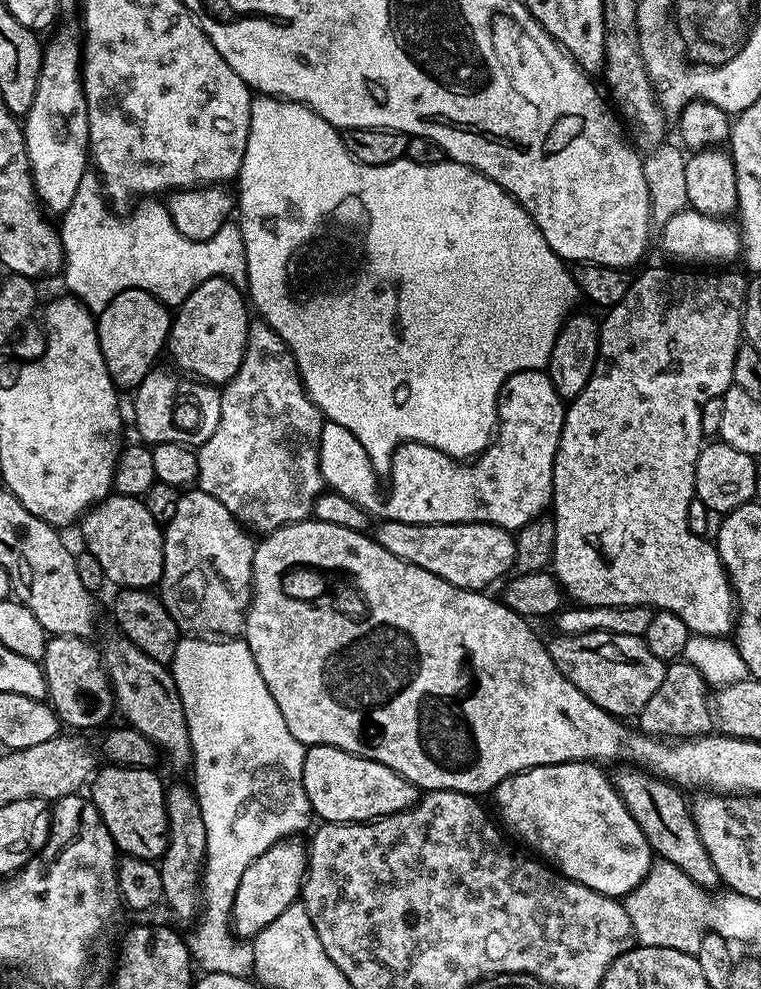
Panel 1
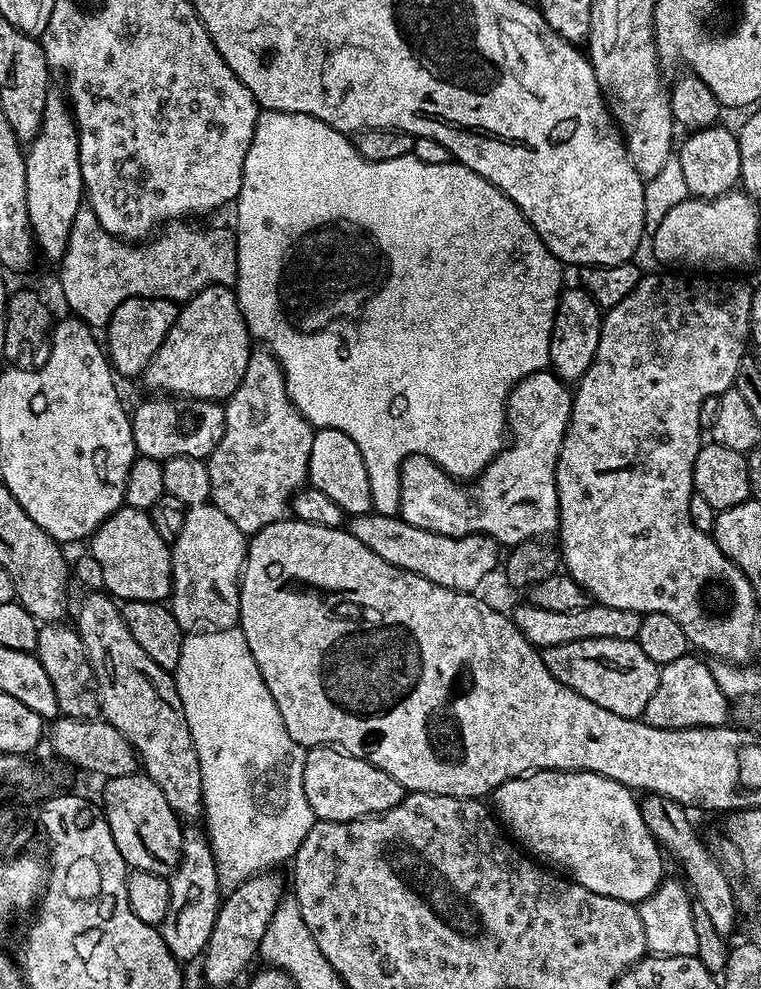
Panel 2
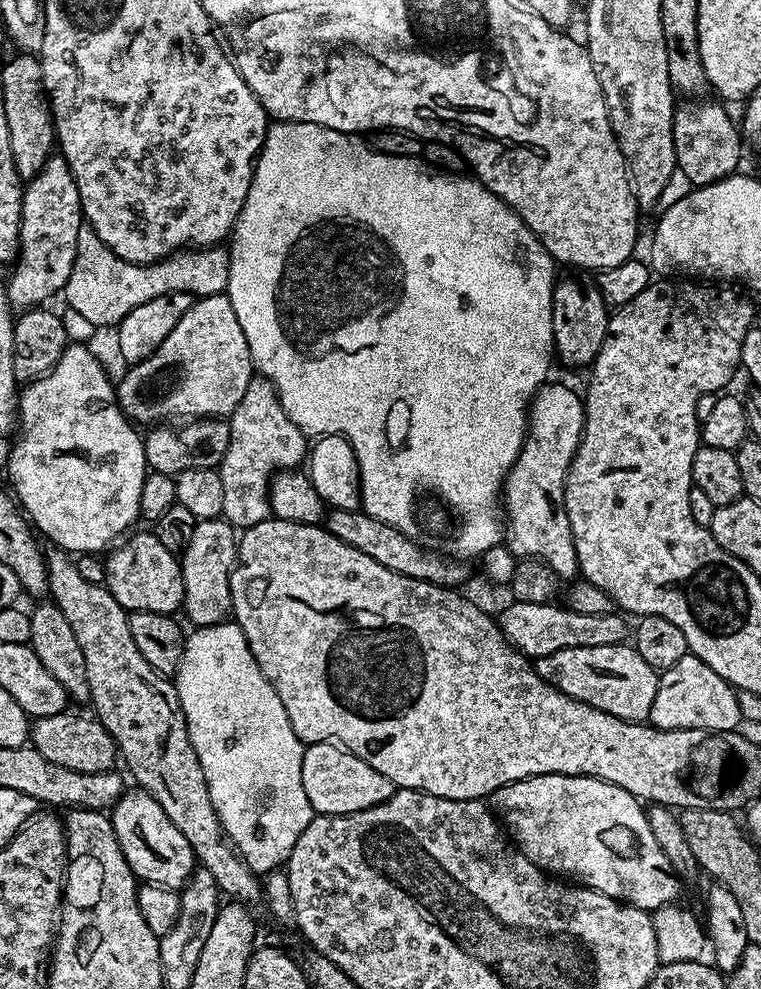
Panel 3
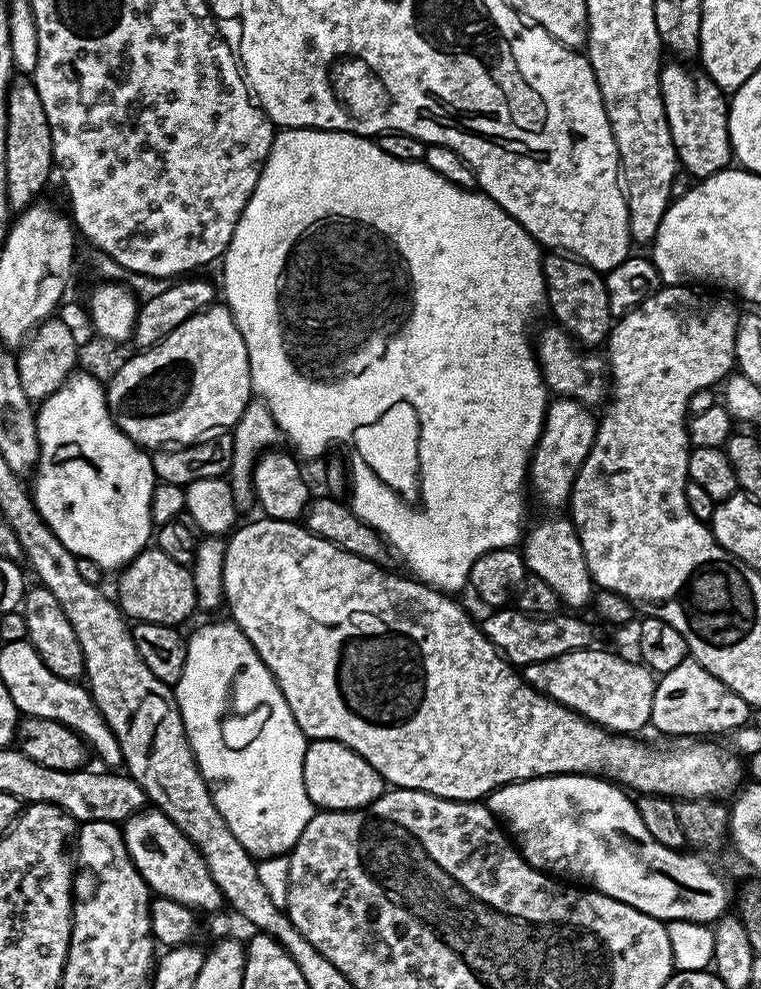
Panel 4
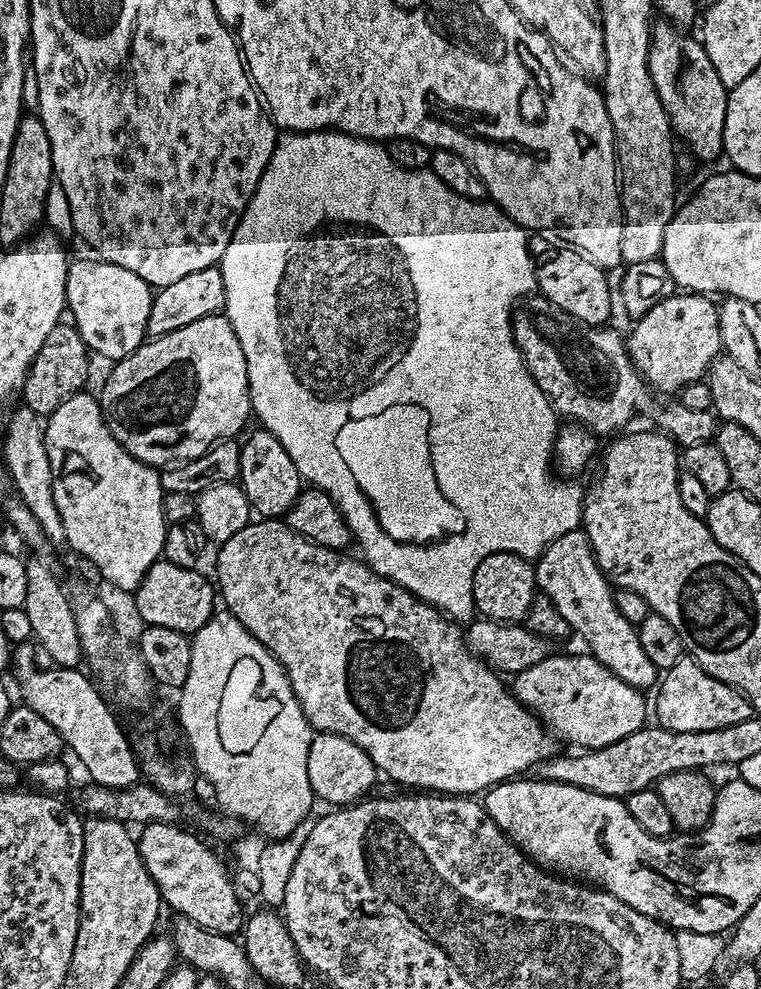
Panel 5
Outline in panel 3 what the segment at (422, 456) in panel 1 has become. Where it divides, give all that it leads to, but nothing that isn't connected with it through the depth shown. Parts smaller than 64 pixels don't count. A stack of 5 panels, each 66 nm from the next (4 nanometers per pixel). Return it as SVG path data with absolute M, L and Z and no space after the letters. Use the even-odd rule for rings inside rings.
M553 382L545 383L536 391L536 395L532 397L531 404L528 405L528 430L524 437L524 445L520 451L520 456L512 463L512 468L509 470L508 475L504 477L504 487L502 489L502 512L506 517L506 523L502 528L502 540L509 551L517 558L535 558L541 564L548 564L556 571L557 577L561 581L568 582L579 573L580 567L578 566L578 554L574 550L574 534L570 530L570 518L564 509L564 479L568 473L568 467L578 446L580 445L580 435L584 432L584 401L581 393L575 392L572 388L567 388L564 384L552 384Z

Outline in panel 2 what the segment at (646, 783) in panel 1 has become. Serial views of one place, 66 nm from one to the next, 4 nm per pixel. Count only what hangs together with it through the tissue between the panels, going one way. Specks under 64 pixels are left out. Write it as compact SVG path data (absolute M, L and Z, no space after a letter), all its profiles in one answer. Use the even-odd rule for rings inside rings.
M645 795L639 801L640 813L650 830L653 840L660 845L665 853L670 852L676 859L684 863L683 879L690 887L694 899L702 902L707 914L714 922L714 927L722 937L731 937L736 928L736 912L738 913L738 892L732 889L724 868L712 857L711 852L700 841L695 830L692 829L692 820L683 804L674 802L665 796Z

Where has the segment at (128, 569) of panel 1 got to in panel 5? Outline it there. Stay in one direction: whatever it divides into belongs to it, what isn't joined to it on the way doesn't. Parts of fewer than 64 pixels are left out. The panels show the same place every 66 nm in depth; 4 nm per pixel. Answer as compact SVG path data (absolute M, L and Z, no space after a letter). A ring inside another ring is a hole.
M158 559L150 570L146 570L135 590L136 612L144 619L145 625L166 626L170 630L195 634L218 608L217 589L209 577L208 580L196 568L174 566L174 562Z

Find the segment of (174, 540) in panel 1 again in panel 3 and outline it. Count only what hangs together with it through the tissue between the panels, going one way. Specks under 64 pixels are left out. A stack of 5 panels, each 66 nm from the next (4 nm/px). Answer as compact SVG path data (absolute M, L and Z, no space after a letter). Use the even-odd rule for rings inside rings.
M197 520L190 542L184 547L179 557L182 570L182 586L184 587L183 615L188 615L188 620L196 628L205 628L211 624L222 624L229 619L232 611L232 595L230 594L230 578L232 569L236 567L236 545L238 543L237 529L233 528L227 520Z

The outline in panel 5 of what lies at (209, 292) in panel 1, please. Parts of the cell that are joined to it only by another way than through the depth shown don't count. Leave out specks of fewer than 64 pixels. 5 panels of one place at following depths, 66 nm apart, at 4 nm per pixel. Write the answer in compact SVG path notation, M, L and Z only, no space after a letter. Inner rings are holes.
M224 314L198 318L198 322L190 322L190 326L182 326L182 330L174 330L165 336L149 339L141 344L138 350L131 352L129 356L124 356L122 359L115 361L113 372L110 374L110 378L106 379L106 386L98 393L98 399L110 434L114 434L118 443L134 458L138 458L144 464L149 464L151 468L157 470L187 464L189 460L196 460L202 454L206 454L206 450L214 447L216 441L239 437L245 431L244 423L247 422L248 416L250 420L253 415L252 399L248 393L246 354L242 354L242 342L238 342L238 334L234 334L234 326L229 322L227 315Z

